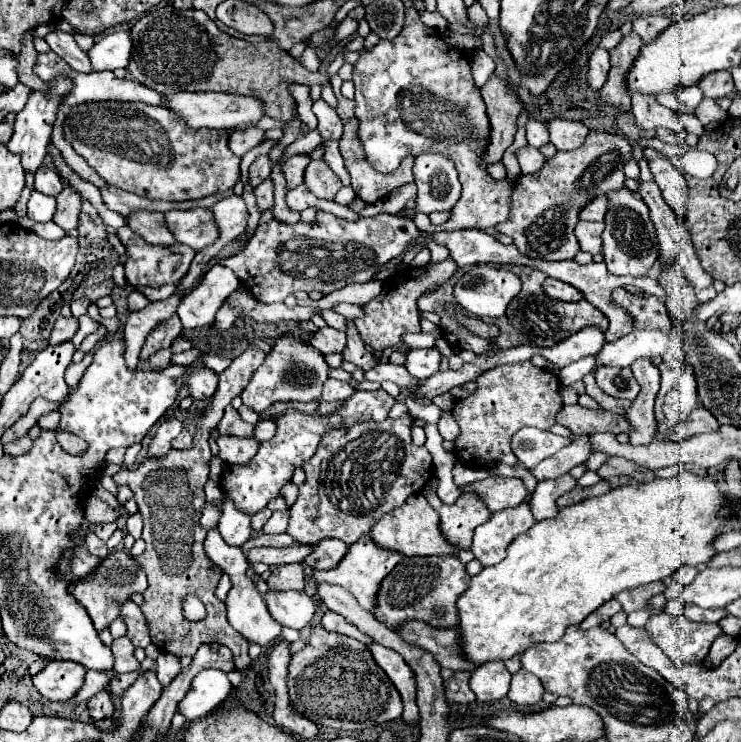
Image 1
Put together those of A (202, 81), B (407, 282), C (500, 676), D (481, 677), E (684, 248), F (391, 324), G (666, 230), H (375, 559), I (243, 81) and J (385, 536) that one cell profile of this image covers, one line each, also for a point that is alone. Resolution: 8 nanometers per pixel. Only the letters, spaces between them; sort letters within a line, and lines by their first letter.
A I
B F
C D
E G
H
J

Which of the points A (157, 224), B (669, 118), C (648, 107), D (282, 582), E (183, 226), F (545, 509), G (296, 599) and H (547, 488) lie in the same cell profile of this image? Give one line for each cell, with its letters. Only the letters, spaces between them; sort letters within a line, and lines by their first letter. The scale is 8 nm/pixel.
A
B C
D
E
F H
G

